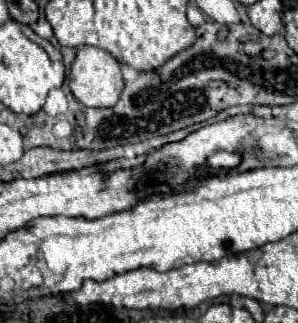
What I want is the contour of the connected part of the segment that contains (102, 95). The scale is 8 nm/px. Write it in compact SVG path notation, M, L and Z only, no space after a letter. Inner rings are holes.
M96 46L78 48L76 60L72 62L72 70L70 70L70 90L80 104L92 108L112 108L118 102L122 88L124 88L124 80L120 74L120 64L110 52Z

